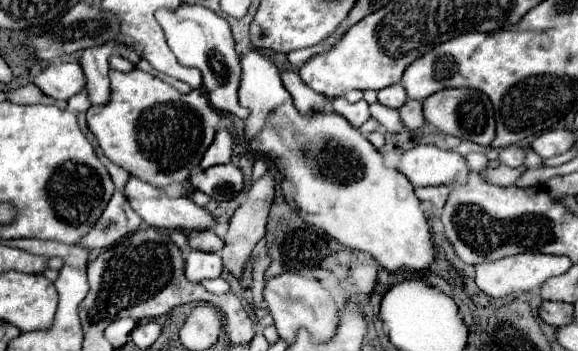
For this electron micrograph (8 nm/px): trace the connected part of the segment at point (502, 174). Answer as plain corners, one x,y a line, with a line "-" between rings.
498,166
498,168
484,168
480,170
480,174
484,178
488,178
490,182
496,182
500,186
510,186
516,182
516,178
524,172
526,168
520,166
520,168
508,168
508,166

